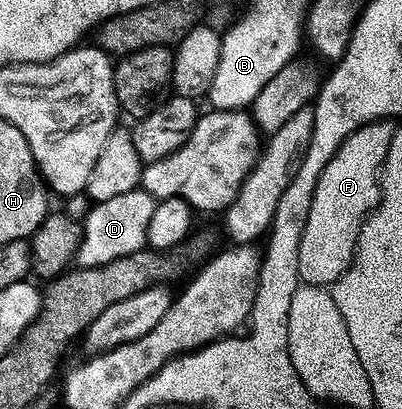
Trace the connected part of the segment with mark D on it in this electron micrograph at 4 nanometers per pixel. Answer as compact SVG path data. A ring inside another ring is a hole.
M136 188L129 192L121 192L121 196L113 196L113 200L94 203L87 213L87 217L82 220L83 235L79 241L79 252L77 262L79 266L100 266L109 264L109 260L117 260L121 256L136 254L138 250L147 246L147 229L149 220L153 220L153 208L156 199L148 190Z

